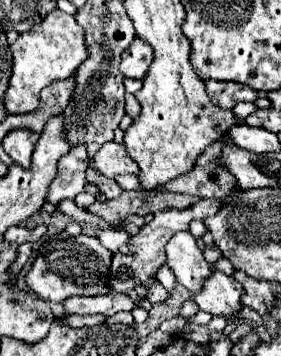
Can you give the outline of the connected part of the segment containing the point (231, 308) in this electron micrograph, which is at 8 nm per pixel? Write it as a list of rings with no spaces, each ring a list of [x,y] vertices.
[[[215,271],[205,281],[203,291],[193,295],[193,299],[203,311],[225,317],[227,323],[241,323],[241,319],[237,317],[239,311],[243,309],[241,295],[243,295],[243,287],[239,281],[235,281],[233,277],[227,277],[221,271]]]

